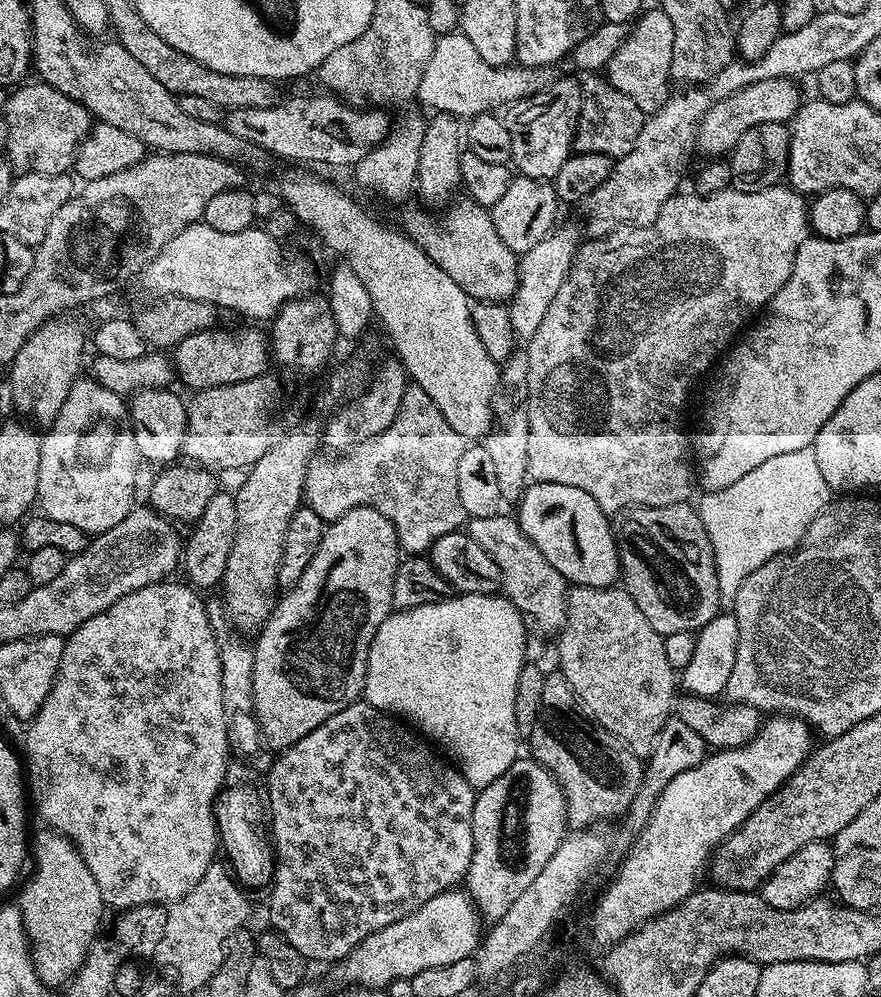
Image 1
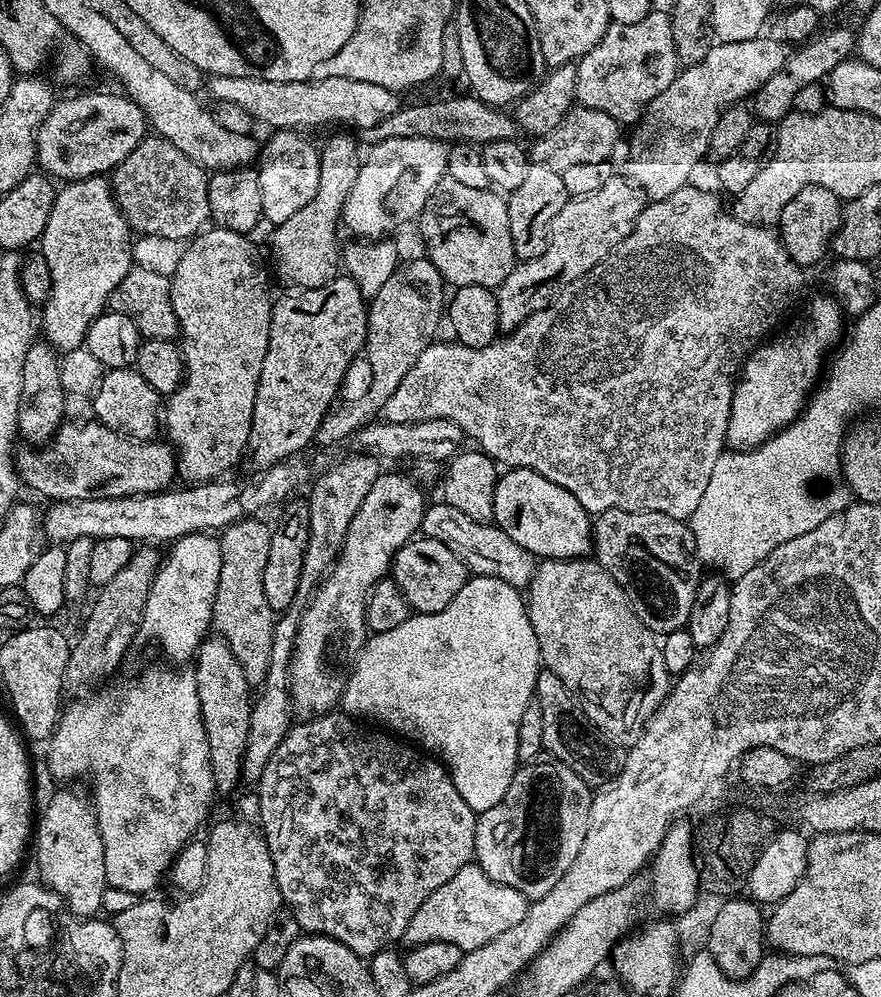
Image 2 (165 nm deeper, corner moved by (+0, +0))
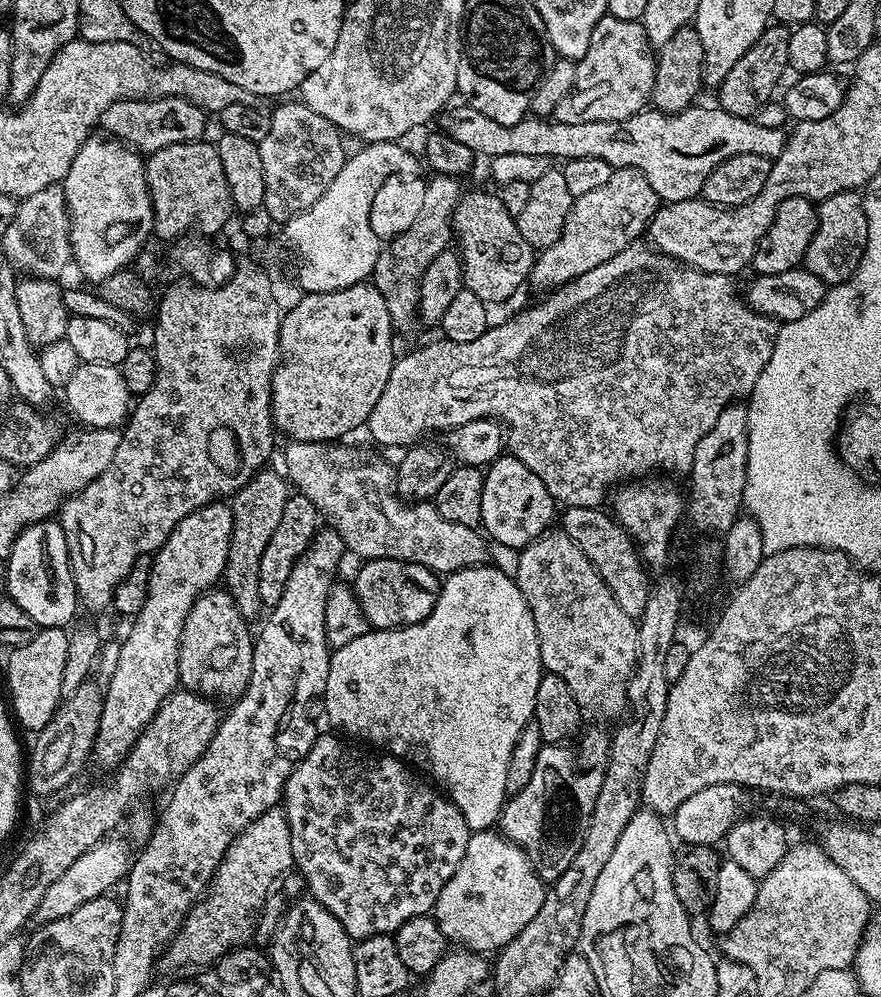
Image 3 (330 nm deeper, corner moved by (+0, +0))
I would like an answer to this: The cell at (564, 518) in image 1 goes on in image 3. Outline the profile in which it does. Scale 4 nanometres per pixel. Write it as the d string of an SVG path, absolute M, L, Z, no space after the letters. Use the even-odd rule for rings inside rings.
M501 454L493 464L487 465L480 522L483 531L493 541L496 539L504 548L522 549L549 531L555 516L557 519L558 501L552 497L550 490L546 490L546 482L542 482L542 478L538 478L538 474L534 474L534 470L527 468L517 456Z

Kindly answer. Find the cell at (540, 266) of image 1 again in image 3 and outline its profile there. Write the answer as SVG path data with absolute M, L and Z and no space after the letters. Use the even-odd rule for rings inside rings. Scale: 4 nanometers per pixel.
M636 168L615 169L603 186L573 199L558 242L535 257L527 283L548 294L586 274L586 270L594 270L594 266L610 262L610 258L633 247L639 241L636 239L645 235L648 223L661 204L654 186L646 182L646 174Z

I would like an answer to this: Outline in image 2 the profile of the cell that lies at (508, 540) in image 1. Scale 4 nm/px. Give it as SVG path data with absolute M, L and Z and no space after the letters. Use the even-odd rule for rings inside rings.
M437 502L433 508L431 505L424 513L420 532L442 542L442 546L450 546L450 550L454 550L454 554L458 554L461 562L468 567L469 573L498 578L514 589L527 589L528 583L536 573L537 557L533 556L530 550L522 550L522 546L518 546L518 542L514 542L510 534L497 528L495 523L474 522L466 518L462 510L454 510L454 506L449 504Z

